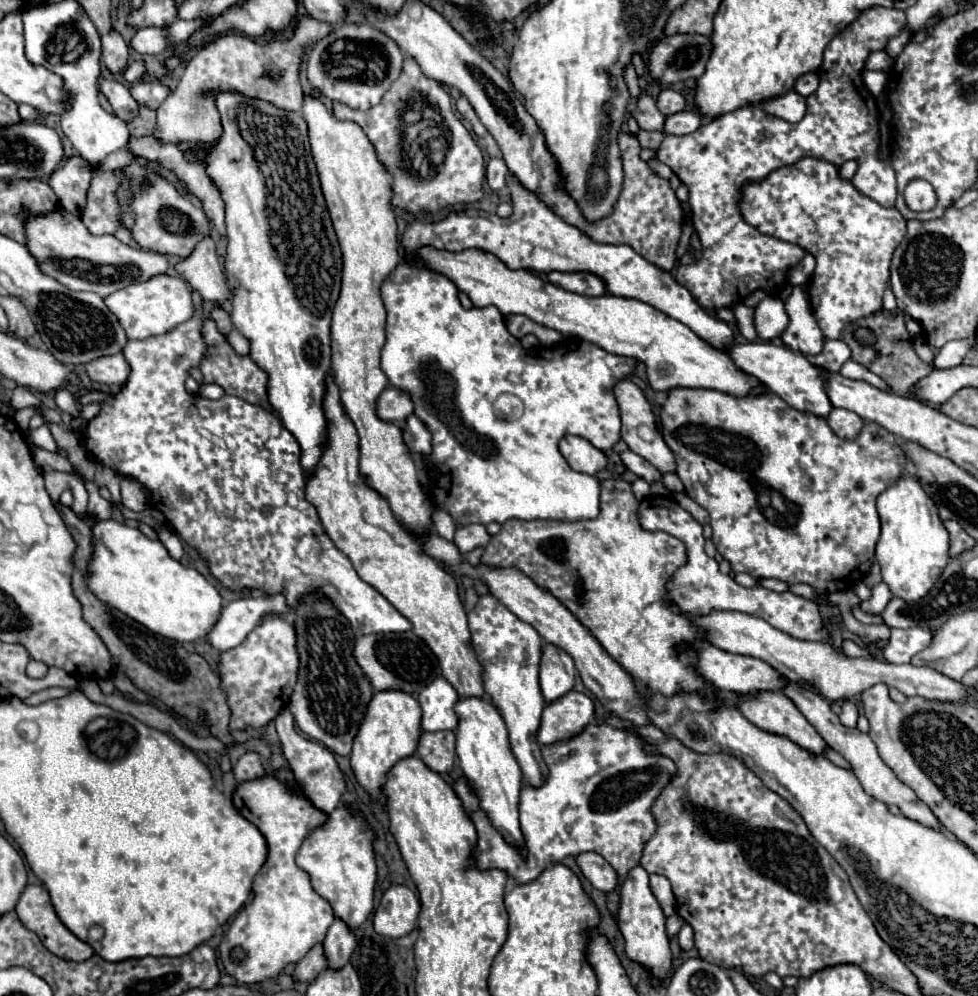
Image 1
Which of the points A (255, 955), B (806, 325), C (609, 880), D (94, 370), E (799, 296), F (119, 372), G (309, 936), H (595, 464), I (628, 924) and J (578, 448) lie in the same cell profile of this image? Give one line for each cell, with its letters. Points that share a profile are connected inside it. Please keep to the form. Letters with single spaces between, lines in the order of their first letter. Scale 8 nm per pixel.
A G
B E
C
D F
H J
I

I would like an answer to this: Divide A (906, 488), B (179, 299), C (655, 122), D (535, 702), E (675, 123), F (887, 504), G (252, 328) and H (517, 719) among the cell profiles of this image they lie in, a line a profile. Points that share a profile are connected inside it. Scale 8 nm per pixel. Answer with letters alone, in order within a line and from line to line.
A F
B
C
D H
E
G

